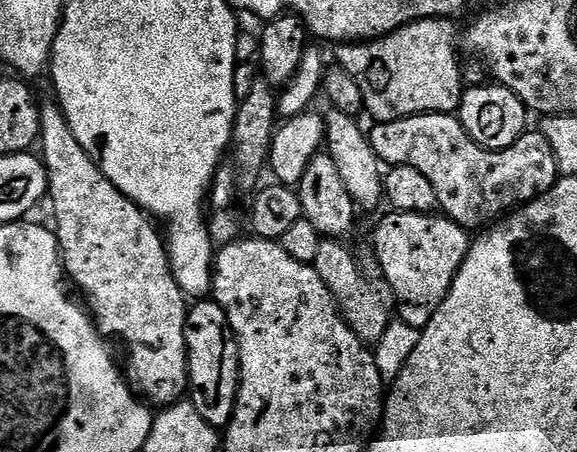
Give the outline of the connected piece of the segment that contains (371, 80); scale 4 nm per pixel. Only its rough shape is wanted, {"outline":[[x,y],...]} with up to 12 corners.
{"outline":[[416,20],[337,47],[373,121],[455,113],[458,28]]}

